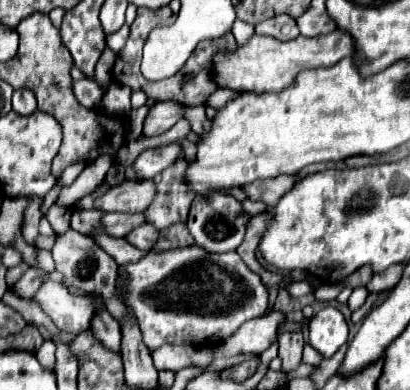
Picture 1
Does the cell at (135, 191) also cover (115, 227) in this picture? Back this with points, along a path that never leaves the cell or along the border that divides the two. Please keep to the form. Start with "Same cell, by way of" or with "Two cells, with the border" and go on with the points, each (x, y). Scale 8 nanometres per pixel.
Two cells, with the border (106, 213), (114, 211), (132, 213), (144, 212)

